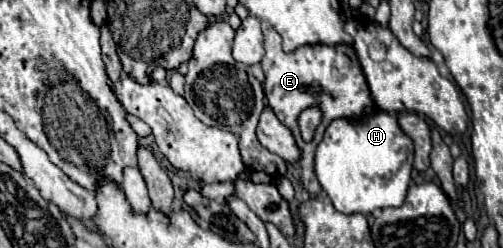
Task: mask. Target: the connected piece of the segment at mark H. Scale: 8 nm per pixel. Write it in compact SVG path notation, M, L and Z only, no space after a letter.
M377 110L363 118L333 120L315 154L315 174L333 206L343 214L371 214L377 208L401 206L409 186L413 140L403 134L397 116Z

